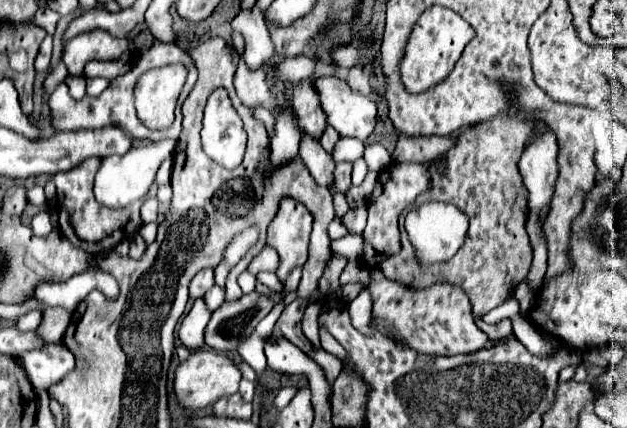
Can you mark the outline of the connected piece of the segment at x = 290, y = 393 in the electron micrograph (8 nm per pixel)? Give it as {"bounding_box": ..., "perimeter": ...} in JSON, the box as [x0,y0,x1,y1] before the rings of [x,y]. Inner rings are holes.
{"bounding_box":[273,385,297,411],"perimeter":[[[287,385],[287,387],[281,387],[281,391],[277,393],[277,397],[275,397],[275,401],[273,401],[273,405],[275,405],[275,409],[277,411],[281,411],[293,397],[295,397],[295,393],[297,393],[297,387],[295,385]]]}

